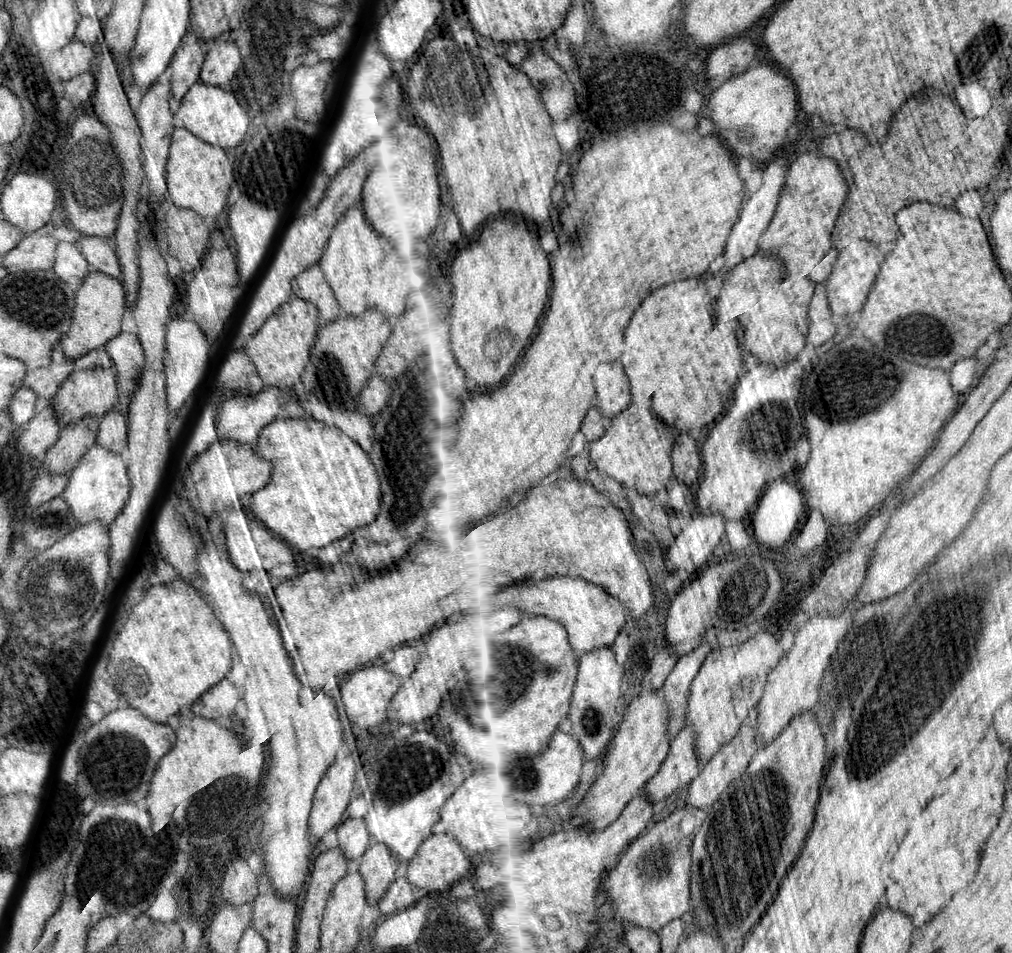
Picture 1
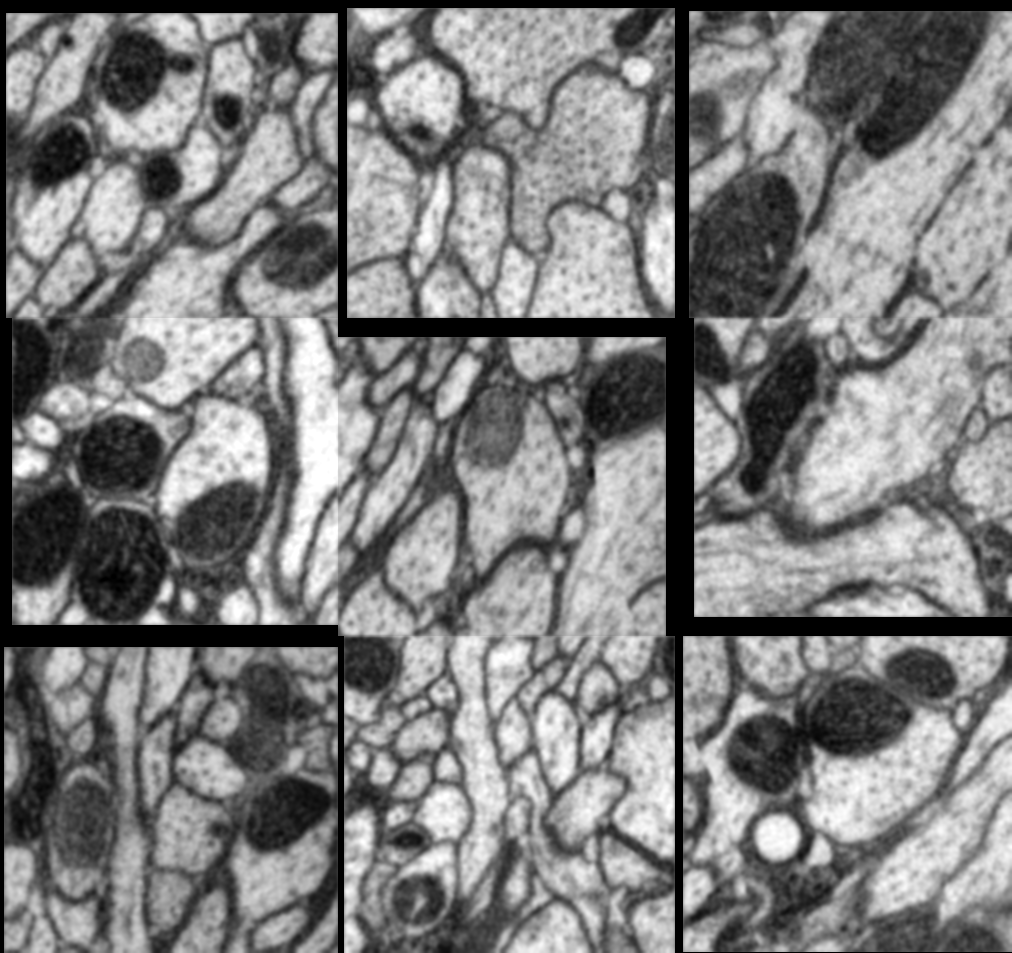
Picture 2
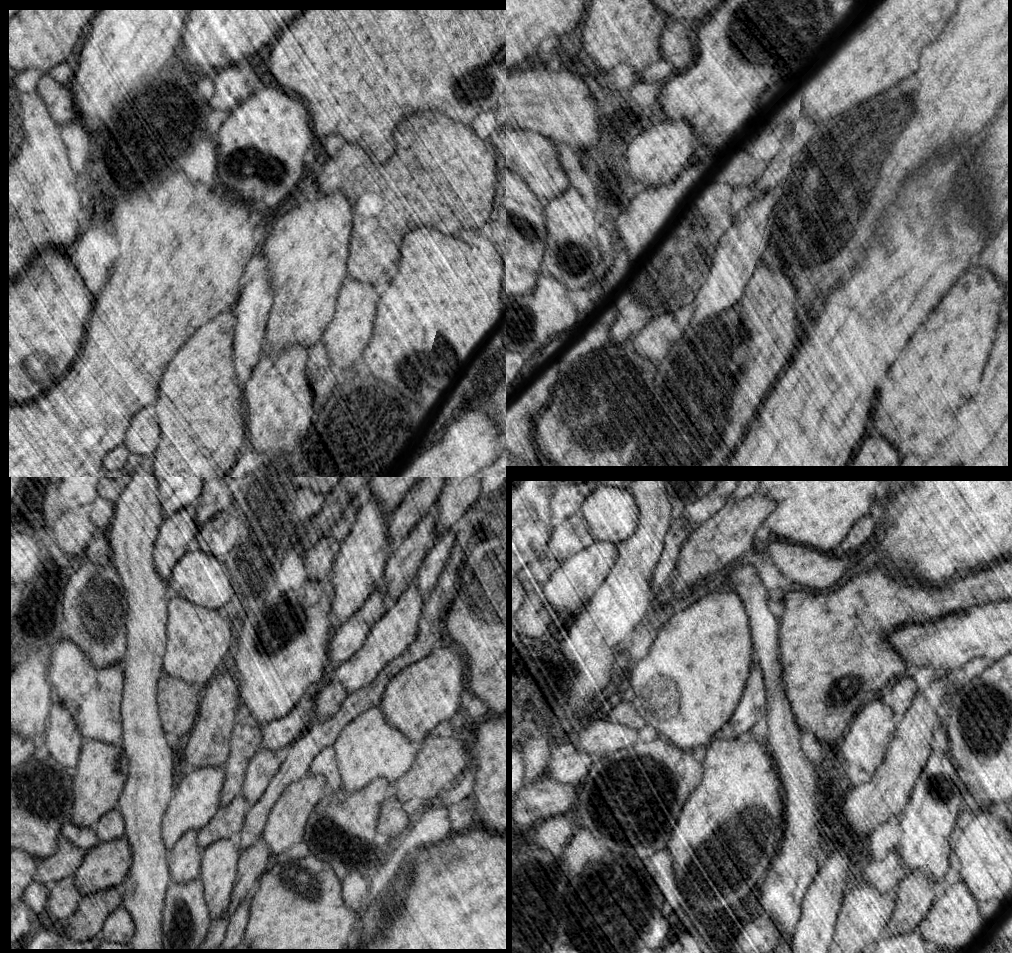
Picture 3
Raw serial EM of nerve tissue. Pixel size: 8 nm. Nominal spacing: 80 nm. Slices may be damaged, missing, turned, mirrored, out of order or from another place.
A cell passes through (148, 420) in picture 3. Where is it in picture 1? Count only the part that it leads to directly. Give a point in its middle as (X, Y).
(614, 394)

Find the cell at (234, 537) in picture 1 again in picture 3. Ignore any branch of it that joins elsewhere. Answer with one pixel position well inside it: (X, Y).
(803, 566)

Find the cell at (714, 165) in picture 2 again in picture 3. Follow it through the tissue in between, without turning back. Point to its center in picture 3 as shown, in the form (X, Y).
(653, 344)

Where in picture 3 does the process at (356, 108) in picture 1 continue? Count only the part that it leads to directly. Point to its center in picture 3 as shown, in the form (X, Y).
(393, 636)

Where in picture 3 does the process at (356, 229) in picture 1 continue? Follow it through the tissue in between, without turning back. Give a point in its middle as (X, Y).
(369, 748)

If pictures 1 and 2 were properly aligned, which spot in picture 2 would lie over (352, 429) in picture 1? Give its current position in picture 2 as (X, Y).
(716, 391)

